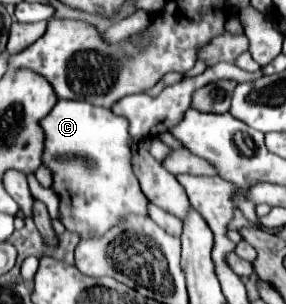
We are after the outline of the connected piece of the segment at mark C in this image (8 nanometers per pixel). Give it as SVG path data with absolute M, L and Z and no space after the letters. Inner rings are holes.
M58 100L40 126L44 130L42 166L52 172L52 190L60 198L58 220L68 232L78 234L80 240L100 238L126 216L148 216L148 200L130 164L126 118L82 100Z

